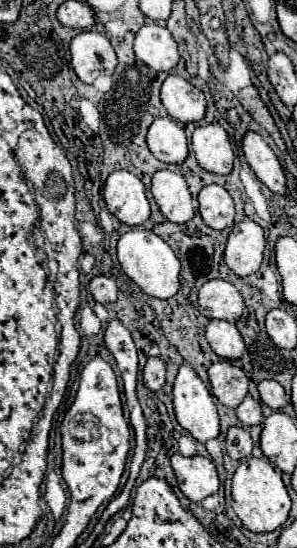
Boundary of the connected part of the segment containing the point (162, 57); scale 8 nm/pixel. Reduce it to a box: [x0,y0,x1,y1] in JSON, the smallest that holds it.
[134,23,178,71]

